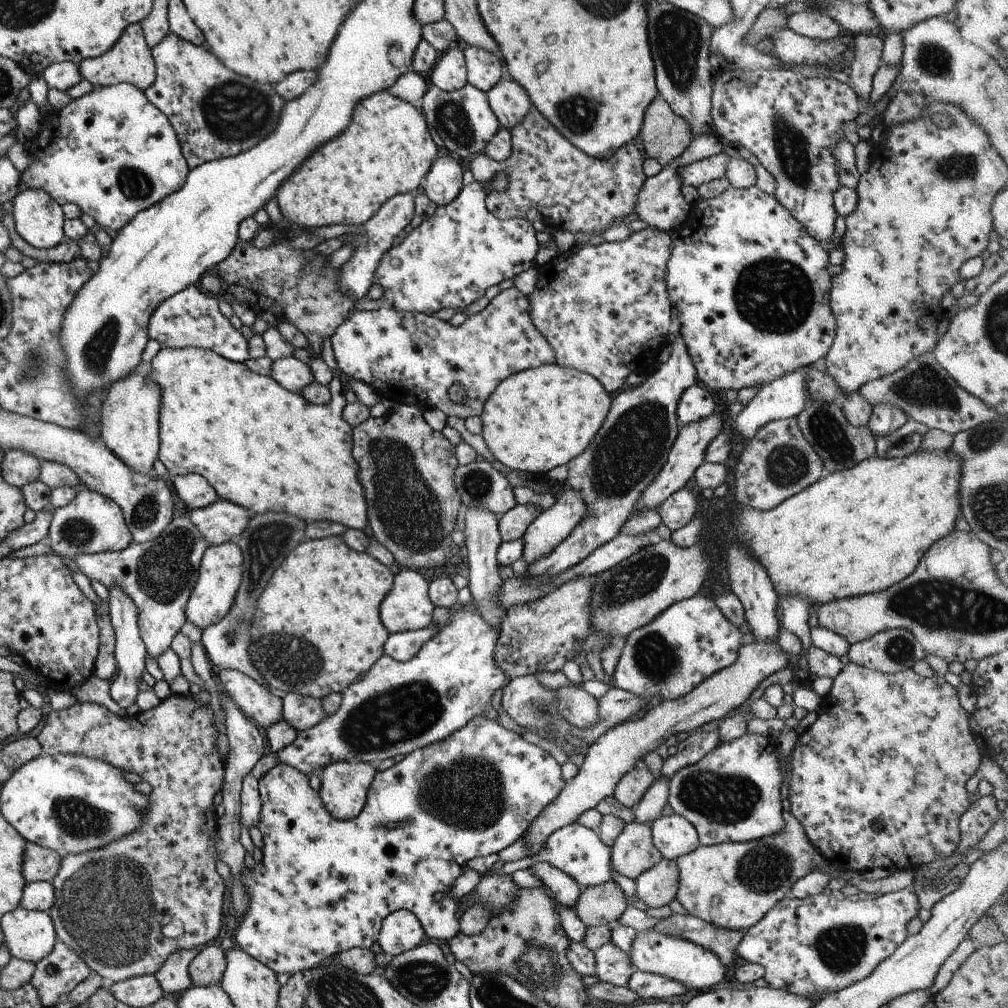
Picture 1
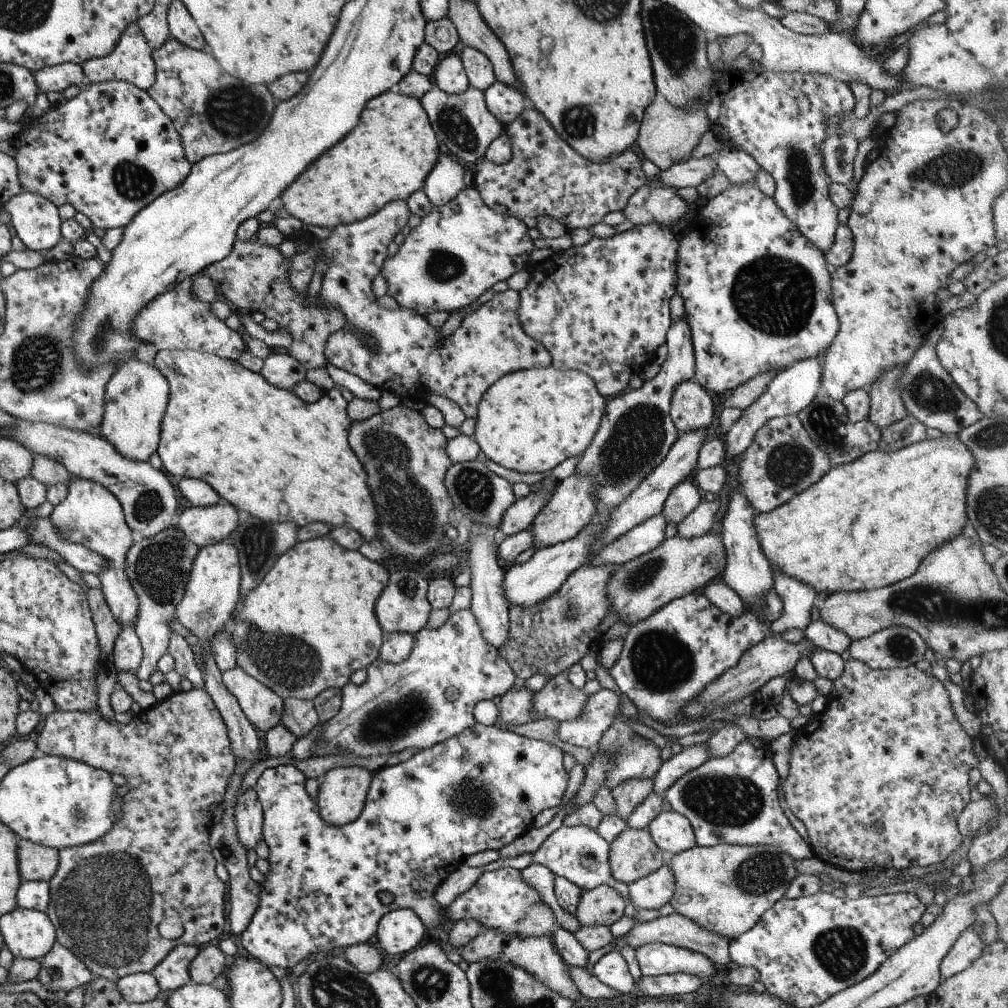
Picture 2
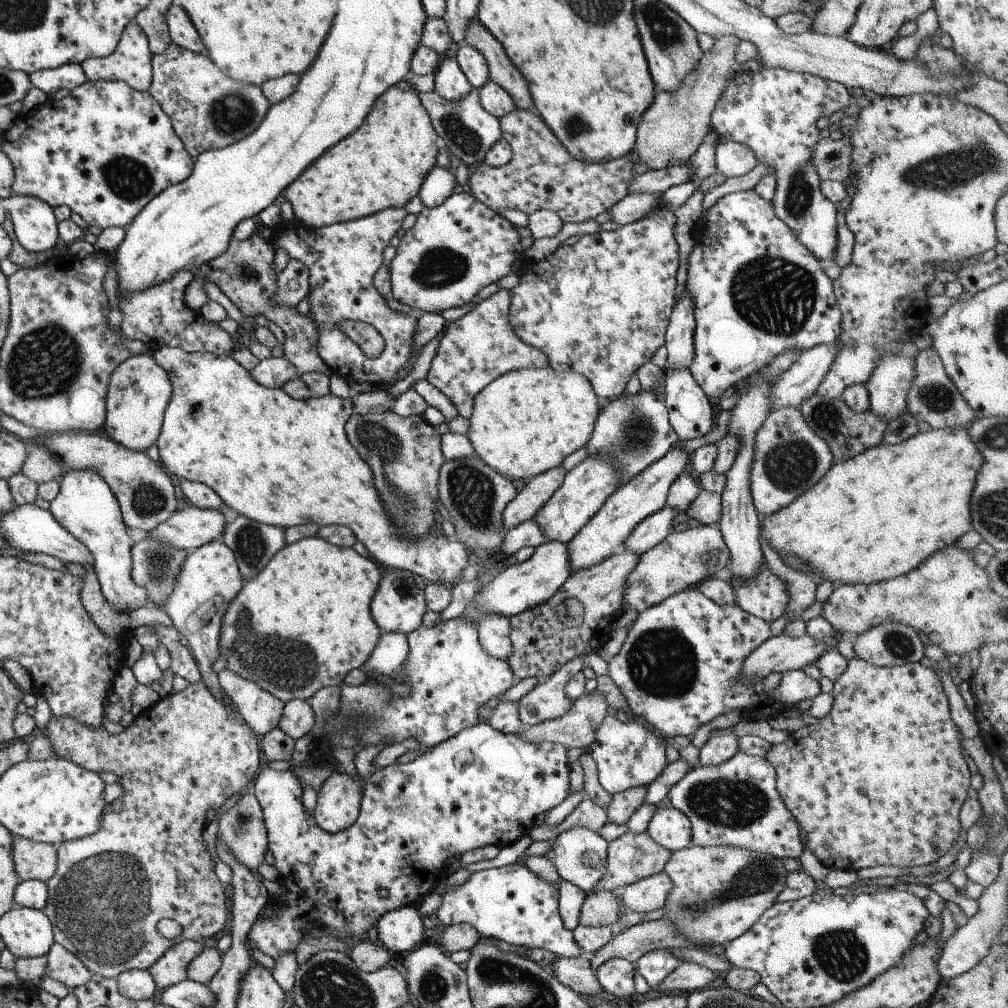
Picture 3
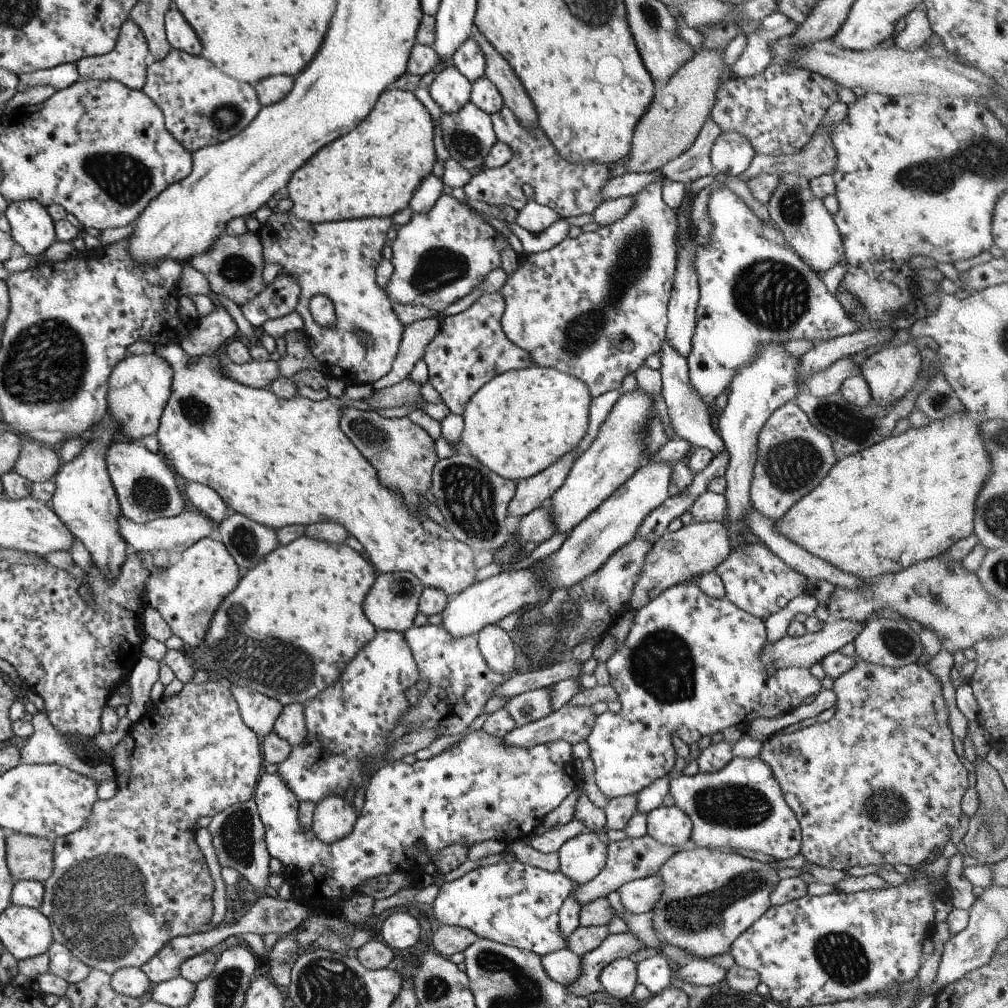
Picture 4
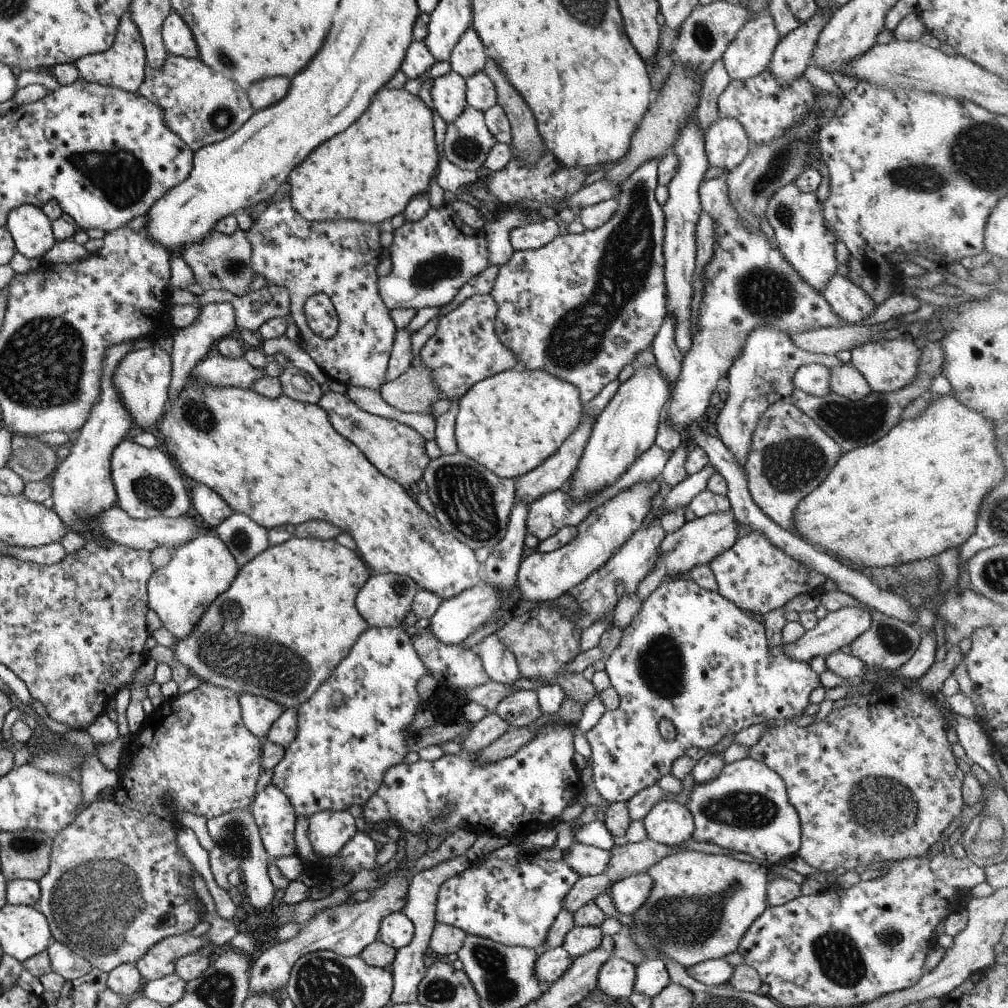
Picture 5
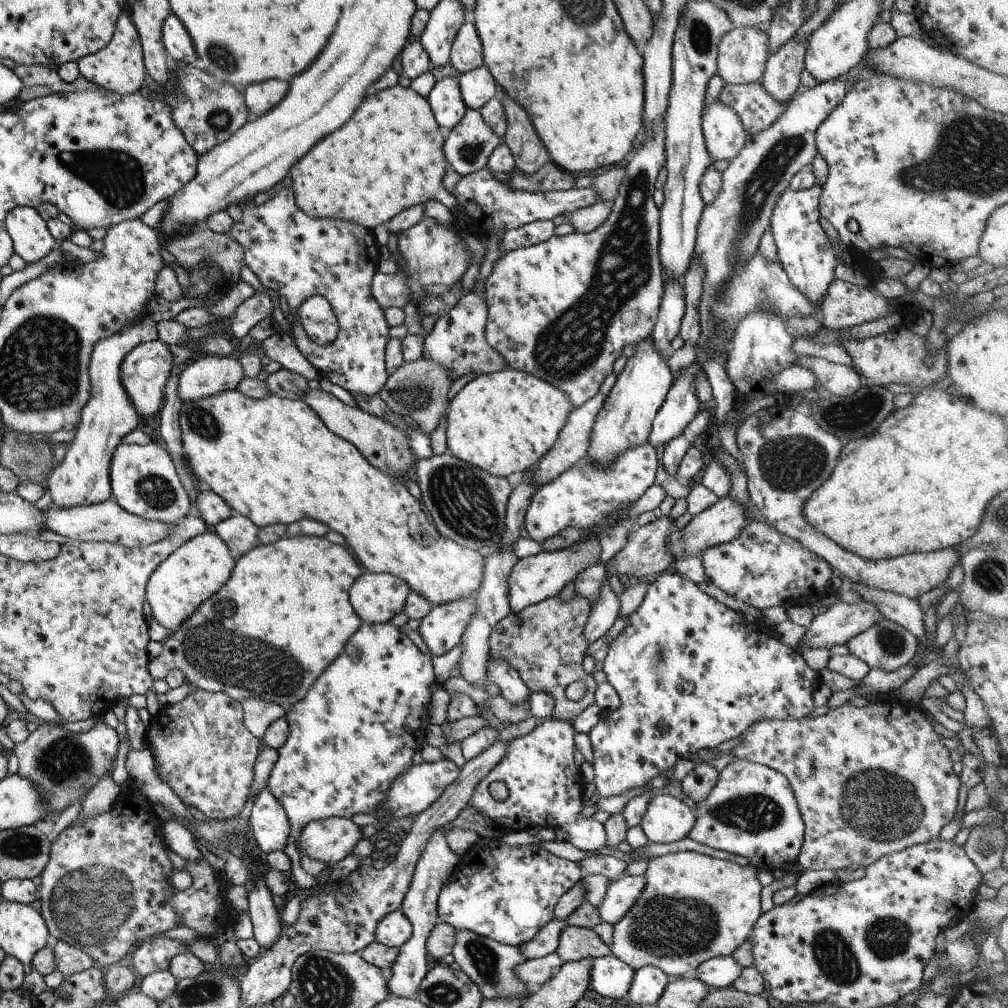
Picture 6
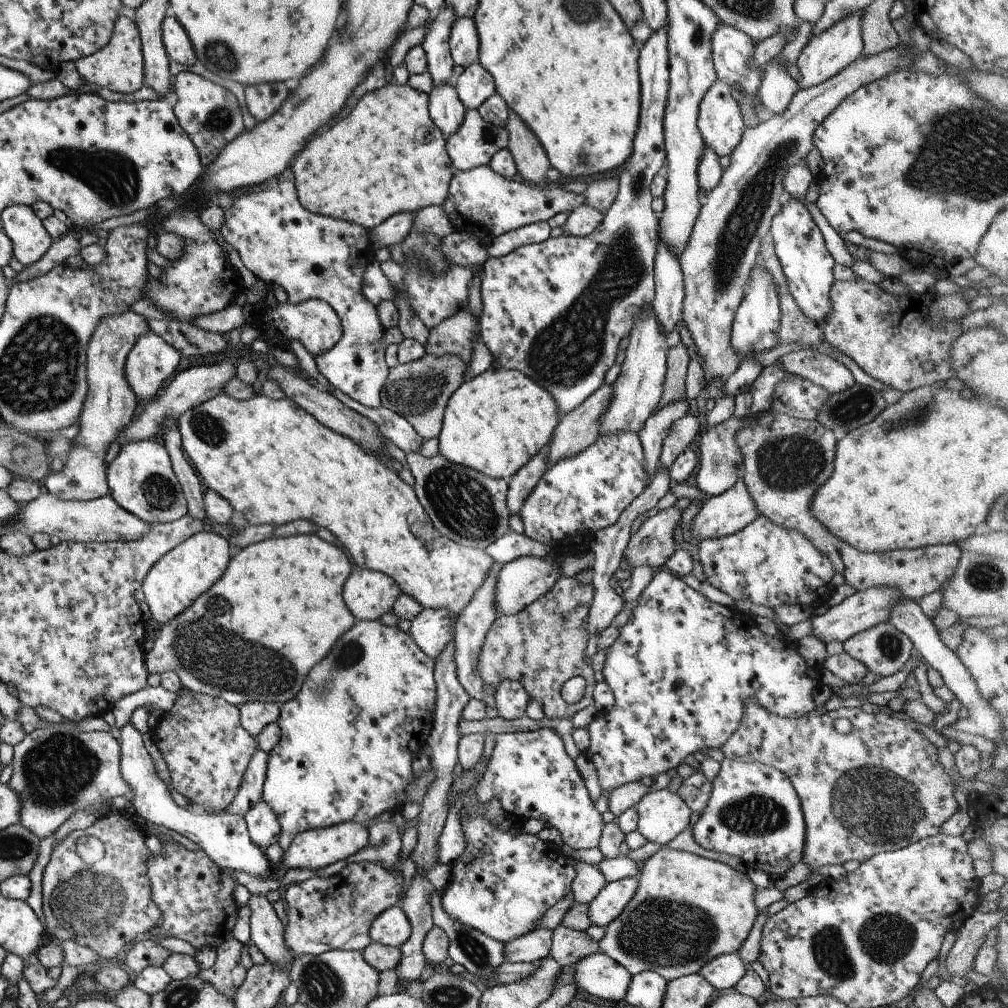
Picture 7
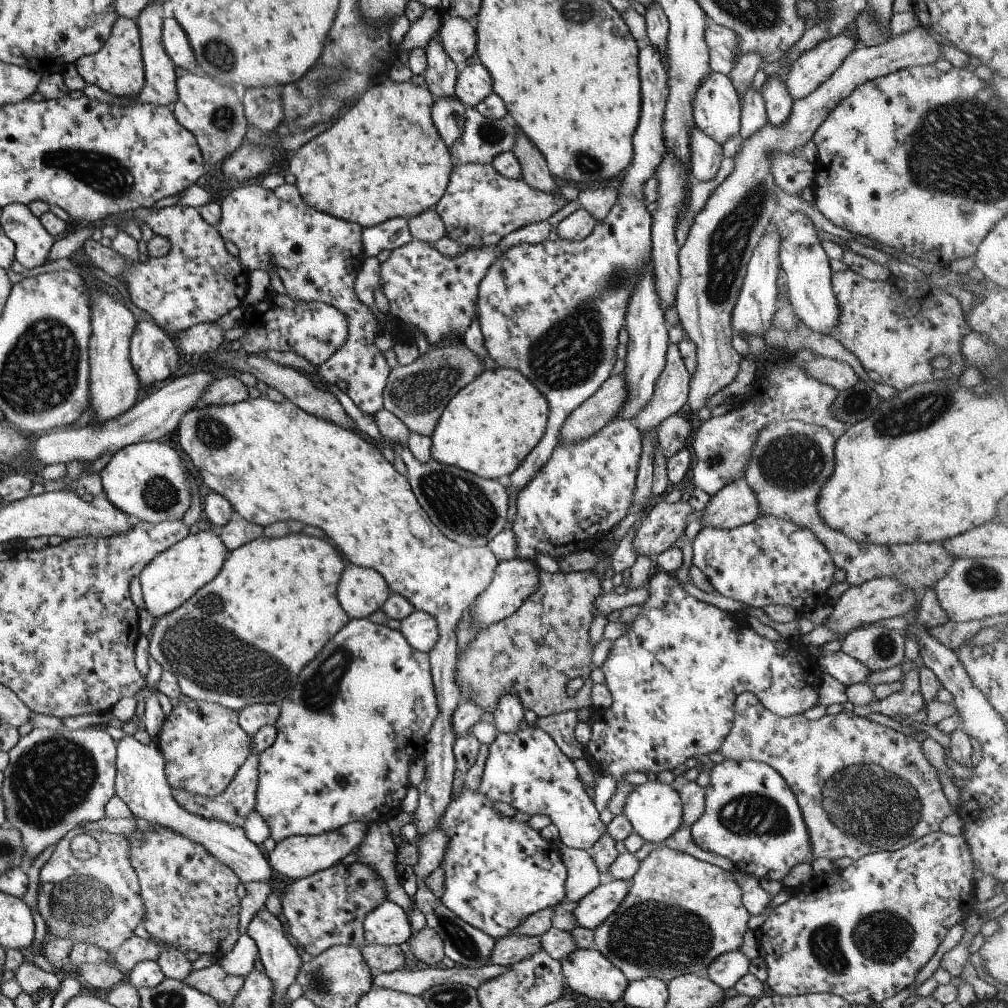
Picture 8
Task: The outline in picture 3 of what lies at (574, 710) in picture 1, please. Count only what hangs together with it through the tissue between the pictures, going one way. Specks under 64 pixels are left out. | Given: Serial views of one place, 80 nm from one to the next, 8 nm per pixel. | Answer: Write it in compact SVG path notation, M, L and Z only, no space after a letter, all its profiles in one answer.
M581 657L574 658L522 696L517 701L521 727L530 727L543 721L556 719L566 713L573 701L567 698L564 686L582 668Z

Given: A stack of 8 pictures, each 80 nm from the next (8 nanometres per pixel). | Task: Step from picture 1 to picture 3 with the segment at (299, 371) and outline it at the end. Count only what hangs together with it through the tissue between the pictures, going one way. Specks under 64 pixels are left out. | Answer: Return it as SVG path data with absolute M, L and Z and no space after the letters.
M283 355L260 360L248 373L255 382L270 389L281 389L288 380L297 377L296 368Z

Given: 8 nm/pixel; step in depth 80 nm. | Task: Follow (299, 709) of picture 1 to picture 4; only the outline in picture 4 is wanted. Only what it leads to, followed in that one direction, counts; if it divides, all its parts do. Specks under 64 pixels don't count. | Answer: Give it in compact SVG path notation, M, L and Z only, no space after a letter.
M289 703L275 719L272 732L286 740L290 746L298 745L306 737L304 704Z

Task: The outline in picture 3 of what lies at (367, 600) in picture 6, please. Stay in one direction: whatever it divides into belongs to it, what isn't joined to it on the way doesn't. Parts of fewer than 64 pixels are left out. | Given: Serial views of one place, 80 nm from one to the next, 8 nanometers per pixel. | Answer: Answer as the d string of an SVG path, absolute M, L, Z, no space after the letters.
M396 570L381 577L377 590L369 603L370 615L381 633L413 632L421 626L421 616L427 610L424 601L424 588L427 582L418 574Z

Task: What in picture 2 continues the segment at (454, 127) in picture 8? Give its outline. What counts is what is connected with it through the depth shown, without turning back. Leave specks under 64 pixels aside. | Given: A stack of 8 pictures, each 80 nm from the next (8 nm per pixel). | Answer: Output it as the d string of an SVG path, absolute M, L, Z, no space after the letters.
M457 51L441 56L433 69L431 78L433 84L447 94L459 94L470 85Z

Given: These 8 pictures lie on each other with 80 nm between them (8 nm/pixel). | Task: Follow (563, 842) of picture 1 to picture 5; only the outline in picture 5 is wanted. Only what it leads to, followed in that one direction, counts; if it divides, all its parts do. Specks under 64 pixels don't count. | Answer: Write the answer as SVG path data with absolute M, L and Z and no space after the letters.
M573 841L561 860L579 877L592 877L608 865L609 853L596 846Z

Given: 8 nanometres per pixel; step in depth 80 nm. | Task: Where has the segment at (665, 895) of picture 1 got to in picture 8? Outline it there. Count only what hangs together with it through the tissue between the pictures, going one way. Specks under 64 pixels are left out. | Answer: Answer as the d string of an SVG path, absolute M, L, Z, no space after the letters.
M621 879L591 889L573 909L576 926L592 930L599 926L621 904L627 891Z

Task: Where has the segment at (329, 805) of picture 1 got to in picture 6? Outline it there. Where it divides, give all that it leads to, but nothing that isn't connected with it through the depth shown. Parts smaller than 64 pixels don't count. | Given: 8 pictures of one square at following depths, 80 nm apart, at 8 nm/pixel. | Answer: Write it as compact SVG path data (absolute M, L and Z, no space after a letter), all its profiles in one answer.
M327 817L309 821L298 838L307 856L328 866L350 854L361 832L351 818Z

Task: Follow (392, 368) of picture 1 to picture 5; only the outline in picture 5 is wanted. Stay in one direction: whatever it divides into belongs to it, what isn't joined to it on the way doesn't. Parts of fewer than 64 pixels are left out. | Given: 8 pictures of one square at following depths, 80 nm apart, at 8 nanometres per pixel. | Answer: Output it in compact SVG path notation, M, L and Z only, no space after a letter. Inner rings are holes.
M283 197L280 202L259 207L254 215L257 218L253 218L252 226L244 232L251 247L250 264L255 274L266 278L267 285L279 285L287 289L290 298L288 314L299 330L298 345L331 381L340 382L343 388L360 386L378 390L384 382L397 330L377 288L376 268L383 255L377 226L349 219L309 222L291 208L287 197ZM317 293L326 294L330 298L338 320L336 333L328 339L315 335L304 317L305 299ZM473 295L438 318L433 336L425 341L418 354L437 384L441 399L457 404L476 382L518 367L515 354L506 349L494 333L495 317L495 301L489 295Z

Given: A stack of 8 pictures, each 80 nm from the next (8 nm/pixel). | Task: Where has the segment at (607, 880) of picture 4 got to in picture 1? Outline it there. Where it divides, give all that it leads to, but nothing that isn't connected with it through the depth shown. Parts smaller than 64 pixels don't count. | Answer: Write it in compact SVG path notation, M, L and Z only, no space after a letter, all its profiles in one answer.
M625 823L610 846L611 868L631 880L661 859L652 845L650 825L645 823Z

